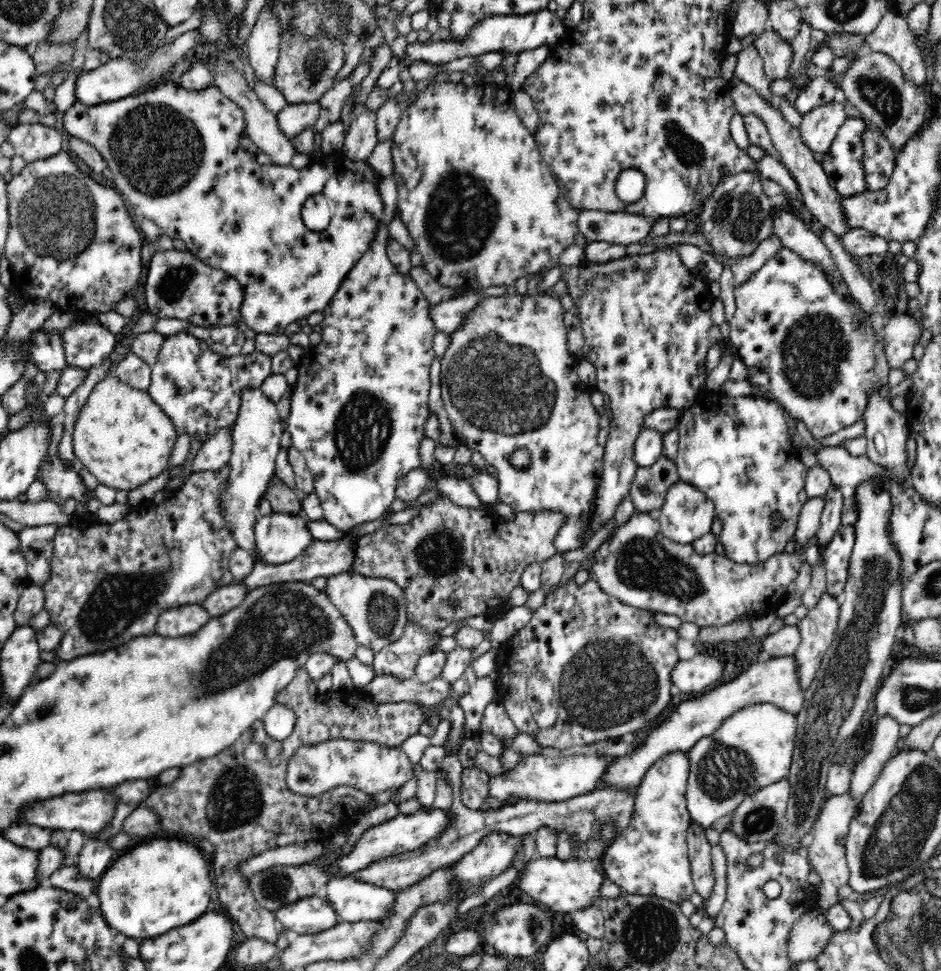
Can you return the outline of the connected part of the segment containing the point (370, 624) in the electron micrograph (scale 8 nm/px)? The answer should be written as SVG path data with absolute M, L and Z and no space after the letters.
M350 570L326 577L324 591L349 622L359 645L376 653L402 637L408 624L407 604L403 588L393 580L362 576Z

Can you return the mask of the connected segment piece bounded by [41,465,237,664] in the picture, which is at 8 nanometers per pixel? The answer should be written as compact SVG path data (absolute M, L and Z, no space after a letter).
M228 465L217 471L192 471L162 504L149 509L133 508L114 523L89 524L85 518L74 517L68 525L58 528L53 542L50 576L41 586L50 624L62 632L60 645L53 650L54 664L103 653L138 636L153 635L160 612L184 605L200 605L208 594L236 582L229 569L228 554L237 544L226 527L218 504L228 472Z

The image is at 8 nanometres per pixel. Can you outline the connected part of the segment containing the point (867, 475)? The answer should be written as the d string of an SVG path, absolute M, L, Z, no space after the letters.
M843 446L824 447L816 451L816 456L819 465L830 473L833 484L841 488L844 494L850 494L868 479L893 478L889 468L872 462L867 455L852 456Z

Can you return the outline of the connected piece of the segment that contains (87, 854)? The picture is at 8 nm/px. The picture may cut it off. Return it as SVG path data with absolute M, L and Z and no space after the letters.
M86 840L76 864L85 880L95 881L115 862L117 853L112 852L107 841Z

